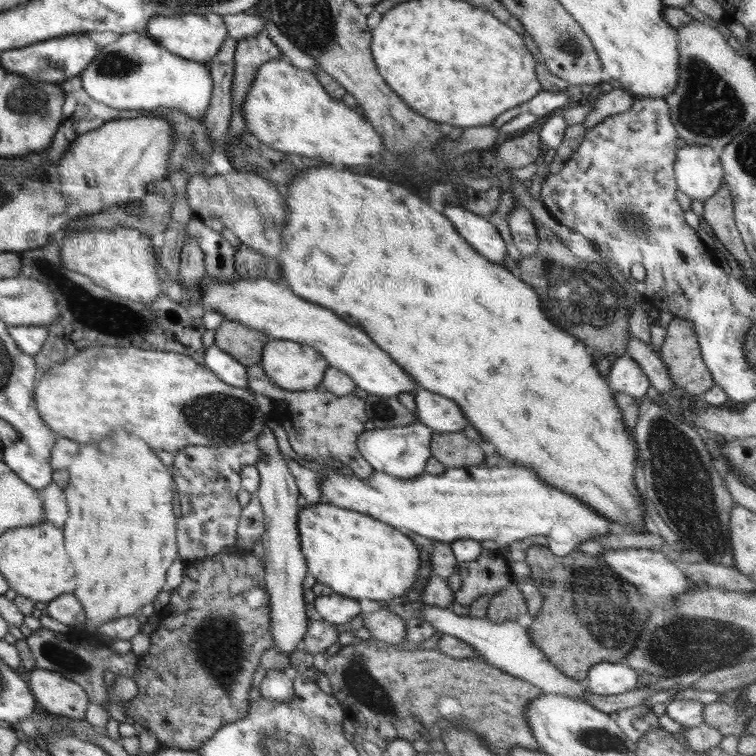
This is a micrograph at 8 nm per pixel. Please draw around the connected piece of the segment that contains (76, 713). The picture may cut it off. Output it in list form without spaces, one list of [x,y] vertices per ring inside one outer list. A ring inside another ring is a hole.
[[[36,668],[26,674],[34,698],[49,714],[84,719],[91,703],[84,689],[61,674]]]

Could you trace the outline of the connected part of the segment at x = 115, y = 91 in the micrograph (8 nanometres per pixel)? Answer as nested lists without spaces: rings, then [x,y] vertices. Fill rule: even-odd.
[[[145,33],[122,34],[117,42],[104,46],[80,75],[82,88],[89,94],[90,99],[102,102],[115,110],[130,110],[142,115],[152,116],[158,110],[170,108],[186,114],[190,120],[202,122],[213,98],[212,77],[207,64],[182,58],[154,42]]]

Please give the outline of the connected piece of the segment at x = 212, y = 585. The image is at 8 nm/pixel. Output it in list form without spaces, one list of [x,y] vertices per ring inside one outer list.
[[[224,550],[214,554],[214,556],[195,559],[187,562],[183,568],[182,584],[173,590],[170,596],[170,602],[158,612],[160,622],[157,623],[156,630],[150,634],[149,649],[137,655],[137,666],[134,671],[133,679],[138,685],[138,694],[129,701],[124,702],[126,707],[127,720],[132,723],[138,722],[144,730],[153,733],[158,740],[159,746],[166,748],[178,748],[180,750],[194,750],[200,747],[202,743],[212,738],[214,734],[230,722],[240,720],[242,716],[246,716],[248,702],[248,692],[252,686],[252,674],[256,672],[256,668],[261,665],[260,656],[271,648],[274,644],[272,634],[270,634],[270,602],[269,595],[265,592],[263,580],[265,577],[263,559],[251,556],[236,556],[234,554],[225,553]]]

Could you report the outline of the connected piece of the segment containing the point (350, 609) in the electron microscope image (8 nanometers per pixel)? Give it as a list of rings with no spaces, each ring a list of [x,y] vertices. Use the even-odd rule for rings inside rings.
[[[337,593],[318,596],[315,608],[322,619],[333,625],[348,625],[354,617],[361,613],[358,601]]]

